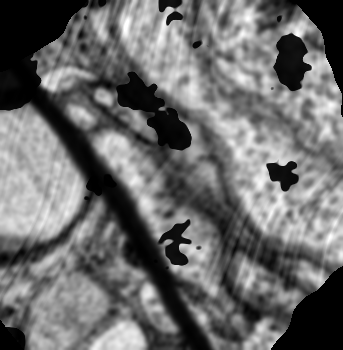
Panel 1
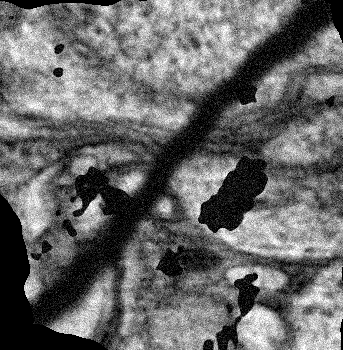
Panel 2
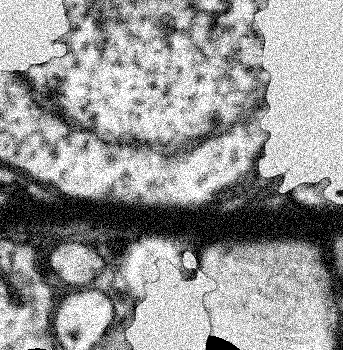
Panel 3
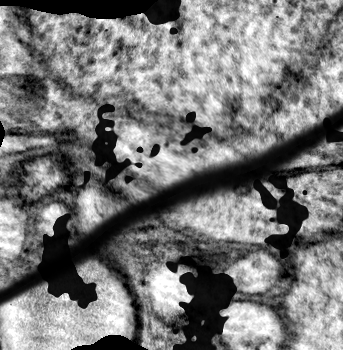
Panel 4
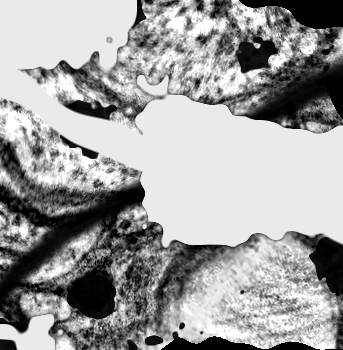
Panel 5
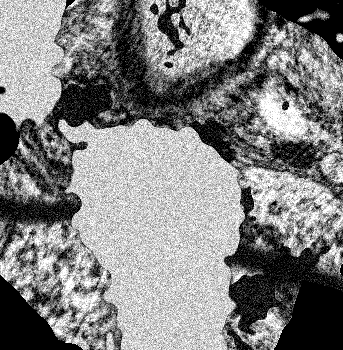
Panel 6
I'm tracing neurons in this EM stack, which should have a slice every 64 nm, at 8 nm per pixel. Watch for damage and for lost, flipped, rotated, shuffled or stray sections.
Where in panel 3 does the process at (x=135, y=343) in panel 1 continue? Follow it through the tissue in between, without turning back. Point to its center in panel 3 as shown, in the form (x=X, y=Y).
(x=82, y=320)

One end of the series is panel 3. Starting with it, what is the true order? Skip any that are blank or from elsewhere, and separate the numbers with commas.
3, 4, 6, 5, 2, 1

